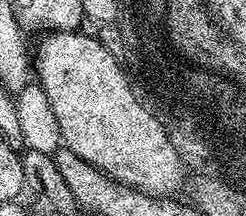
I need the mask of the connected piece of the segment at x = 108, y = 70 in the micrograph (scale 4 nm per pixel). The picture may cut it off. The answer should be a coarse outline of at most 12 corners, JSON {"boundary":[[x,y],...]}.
{"boundary":[[45,33],[38,84],[63,145],[123,186],[175,195],[168,132],[91,33]]}

